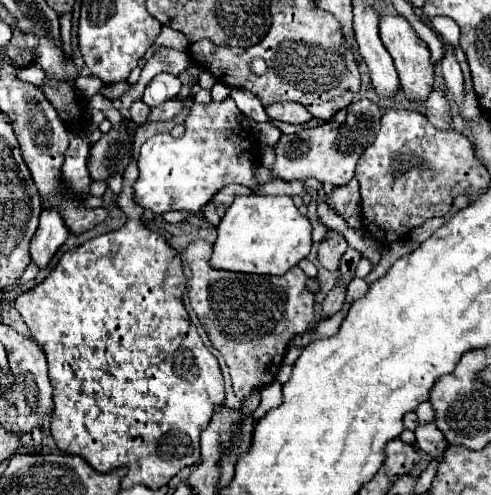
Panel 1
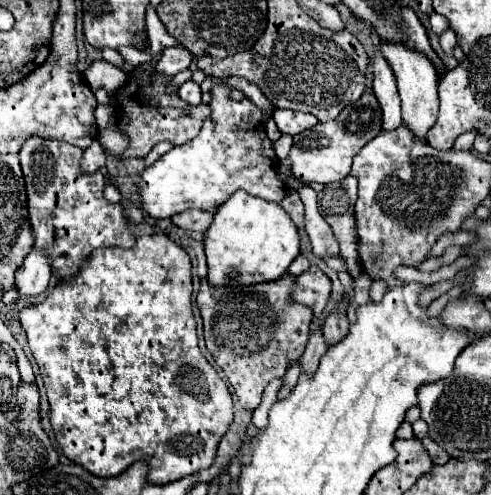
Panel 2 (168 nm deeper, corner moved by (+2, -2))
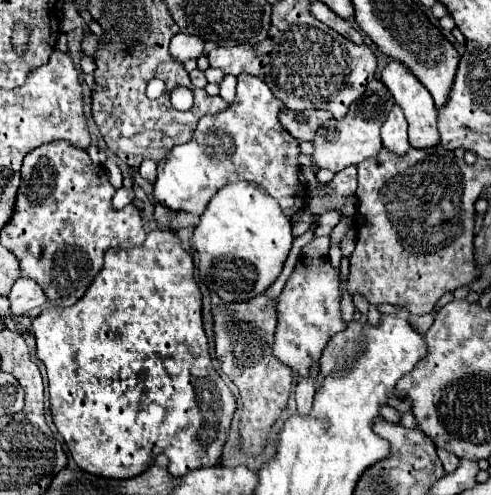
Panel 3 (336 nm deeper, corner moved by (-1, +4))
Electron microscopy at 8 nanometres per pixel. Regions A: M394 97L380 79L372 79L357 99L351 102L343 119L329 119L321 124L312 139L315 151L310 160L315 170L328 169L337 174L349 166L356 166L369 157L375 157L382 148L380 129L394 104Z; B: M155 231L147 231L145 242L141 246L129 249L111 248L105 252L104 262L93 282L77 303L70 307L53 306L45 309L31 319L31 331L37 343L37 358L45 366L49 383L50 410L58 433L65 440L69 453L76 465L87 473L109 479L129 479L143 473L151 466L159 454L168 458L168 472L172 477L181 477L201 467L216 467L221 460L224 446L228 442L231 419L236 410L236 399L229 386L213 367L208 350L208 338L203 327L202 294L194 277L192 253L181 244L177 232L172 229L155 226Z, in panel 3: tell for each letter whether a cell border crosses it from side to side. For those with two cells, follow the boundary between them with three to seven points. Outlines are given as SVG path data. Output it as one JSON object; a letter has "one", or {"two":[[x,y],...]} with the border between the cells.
{"A":"one","B":"one"}

